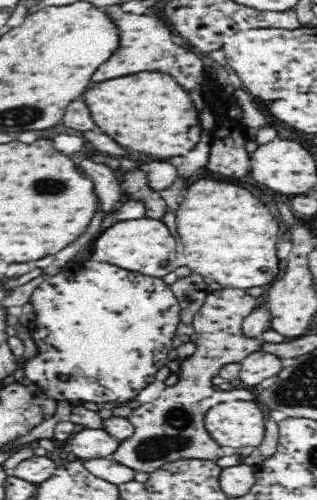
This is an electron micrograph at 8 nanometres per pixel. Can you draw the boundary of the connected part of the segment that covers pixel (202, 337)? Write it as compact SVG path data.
M223 288L210 291L203 306L194 315L193 327L197 333L193 355L180 363L178 381L167 387L159 399L133 409L128 420L133 424L131 437L120 441L111 459L134 470L150 474L171 461L183 459L218 460L229 451L211 437L204 424L207 411L219 403L256 400L255 394L247 389L215 390L213 377L228 363L240 363L251 352L261 349L261 341L245 337L243 320L262 304L261 299L245 292L245 289Z

